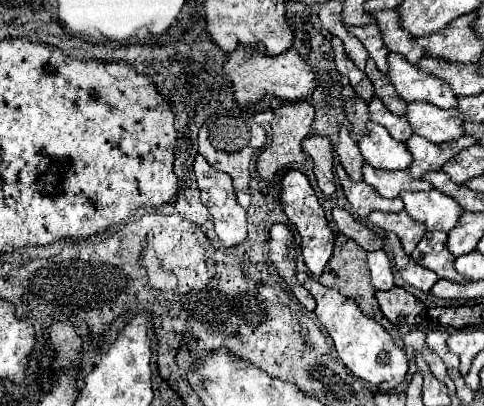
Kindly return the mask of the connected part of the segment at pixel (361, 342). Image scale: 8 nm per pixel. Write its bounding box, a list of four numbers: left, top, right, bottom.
[304,280,408,390]

